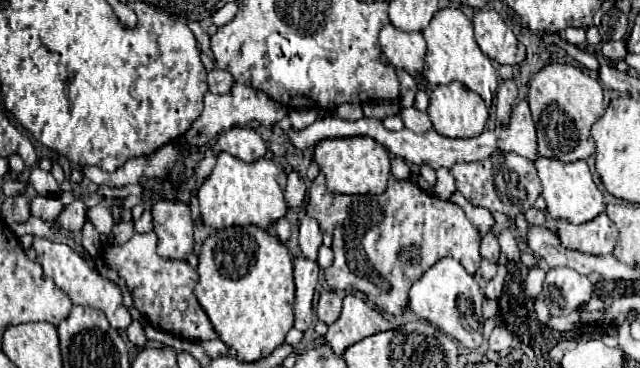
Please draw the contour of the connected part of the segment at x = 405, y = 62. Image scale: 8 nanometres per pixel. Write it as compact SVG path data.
M386 25L380 31L380 45L384 57L392 67L404 69L412 77L424 71L426 41L422 33L406 33L392 25Z

